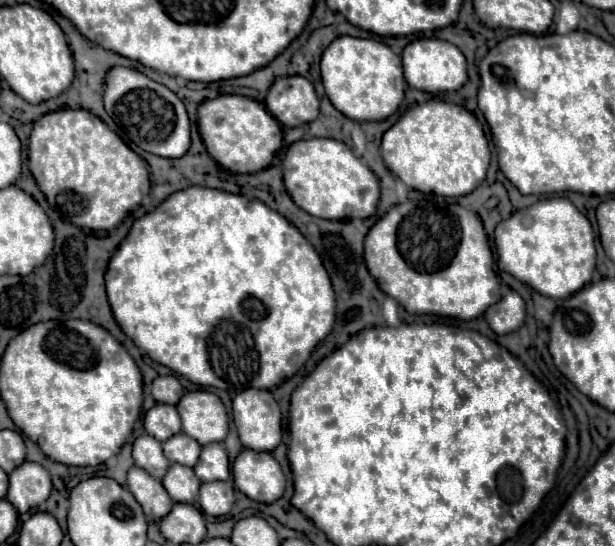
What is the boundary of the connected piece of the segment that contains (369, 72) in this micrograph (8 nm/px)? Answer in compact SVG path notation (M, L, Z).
M352 36L336 38L322 54L322 82L332 106L350 120L376 122L392 116L404 100L406 82L402 60L386 44L378 40L362 40Z

